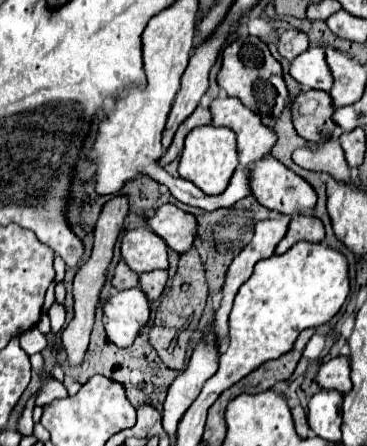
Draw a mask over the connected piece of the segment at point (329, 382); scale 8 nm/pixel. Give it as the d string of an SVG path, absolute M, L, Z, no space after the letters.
M335 357L327 363L321 365L315 377L317 385L325 391L339 391L339 393L349 393L351 383L349 383L349 361L347 357Z

